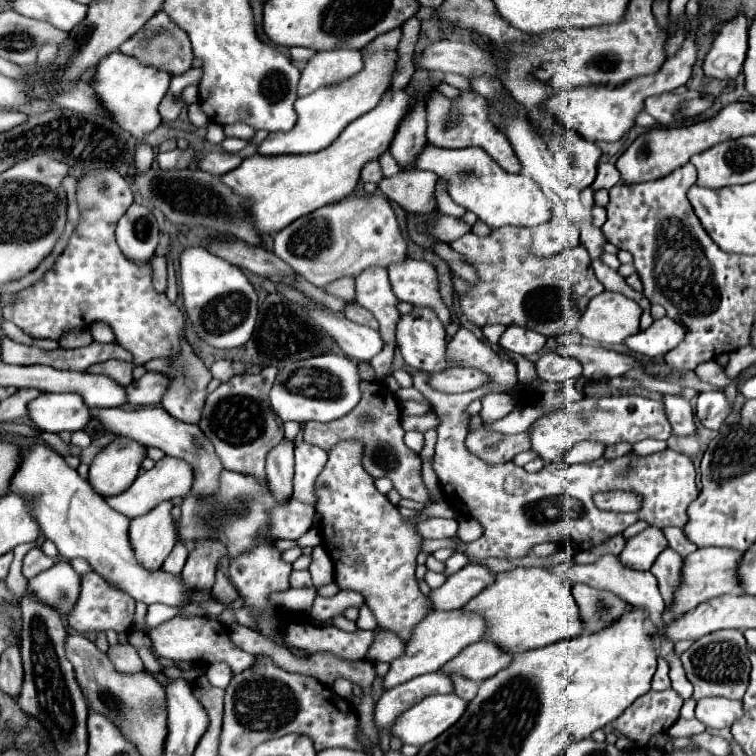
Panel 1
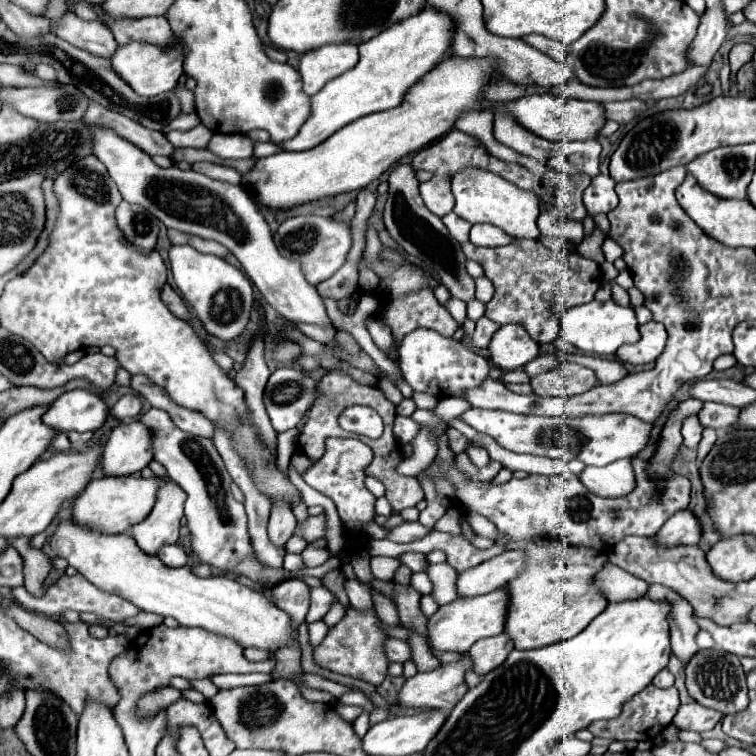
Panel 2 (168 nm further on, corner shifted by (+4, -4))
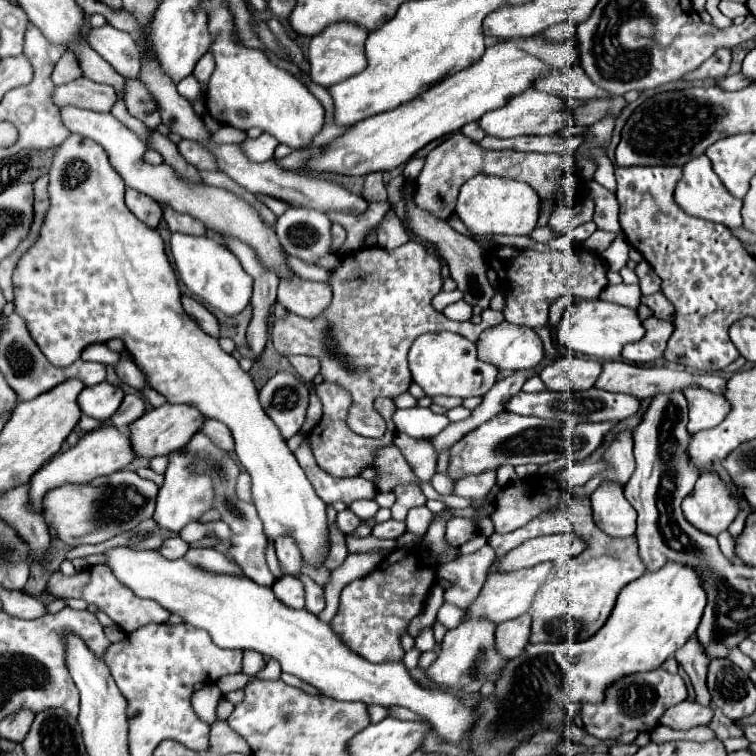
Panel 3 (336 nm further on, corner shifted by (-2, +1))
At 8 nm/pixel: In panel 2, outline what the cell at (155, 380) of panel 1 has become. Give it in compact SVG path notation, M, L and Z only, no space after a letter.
M125 394L123 398L117 400L117 404L113 406L111 414L115 418L133 418L141 412L141 398L137 394Z

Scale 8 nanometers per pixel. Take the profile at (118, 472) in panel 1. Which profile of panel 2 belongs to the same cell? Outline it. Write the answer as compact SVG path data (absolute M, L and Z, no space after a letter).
M141 422L119 424L101 454L105 476L131 476L141 472L153 460L151 434Z

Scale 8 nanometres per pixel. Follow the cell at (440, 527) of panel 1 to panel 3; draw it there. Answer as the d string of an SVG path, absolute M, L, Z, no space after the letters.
M389 519L385 523L379 523L375 525L375 537L377 539L397 539L401 537L407 529L405 529L405 523L403 521L395 521L395 519Z

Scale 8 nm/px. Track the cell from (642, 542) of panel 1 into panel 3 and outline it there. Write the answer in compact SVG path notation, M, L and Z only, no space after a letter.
M705 471L699 475L695 489L685 497L683 513L697 529L719 535L727 531L741 511L741 501L735 497L737 493L743 497L741 487L735 483L727 485L717 473Z

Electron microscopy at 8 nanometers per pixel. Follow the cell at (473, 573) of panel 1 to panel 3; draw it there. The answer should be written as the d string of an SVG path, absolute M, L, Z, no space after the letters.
M555 533L525 541L517 549L509 551L499 565L499 571L515 571L521 567L533 567L543 561L563 563L583 553L587 543L575 533Z

